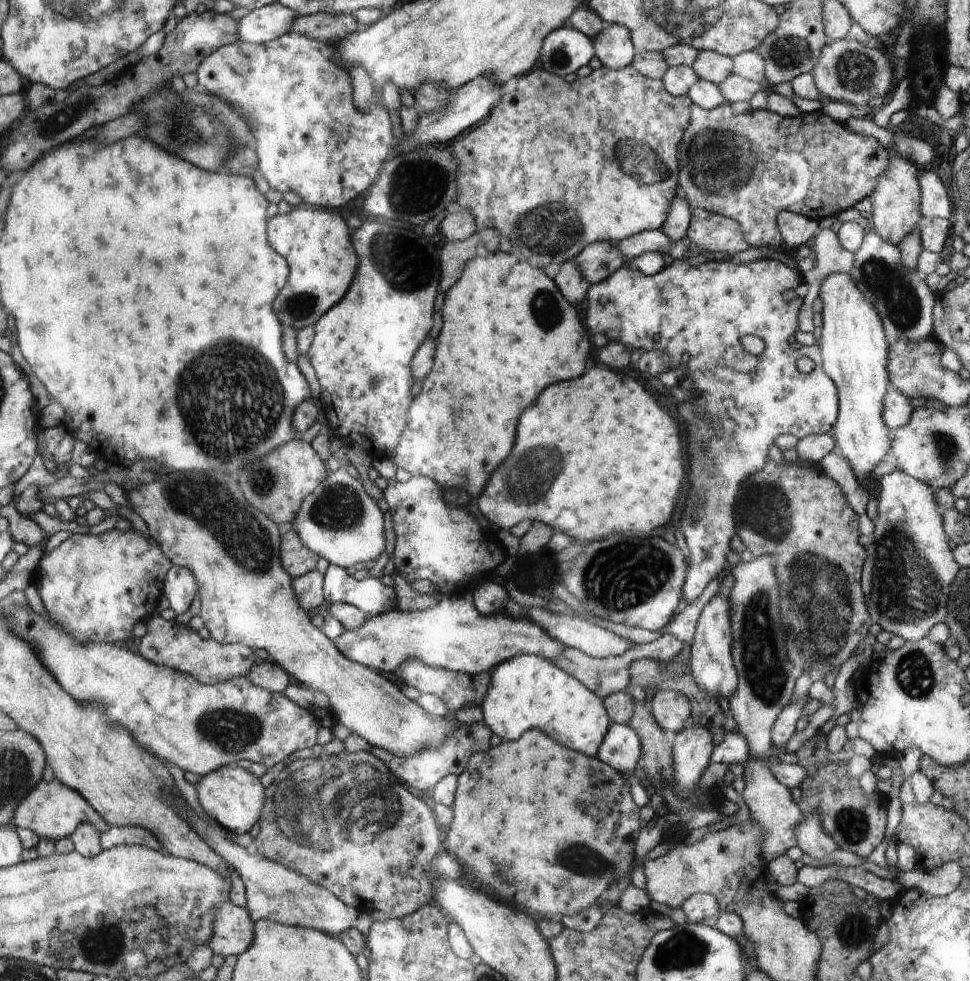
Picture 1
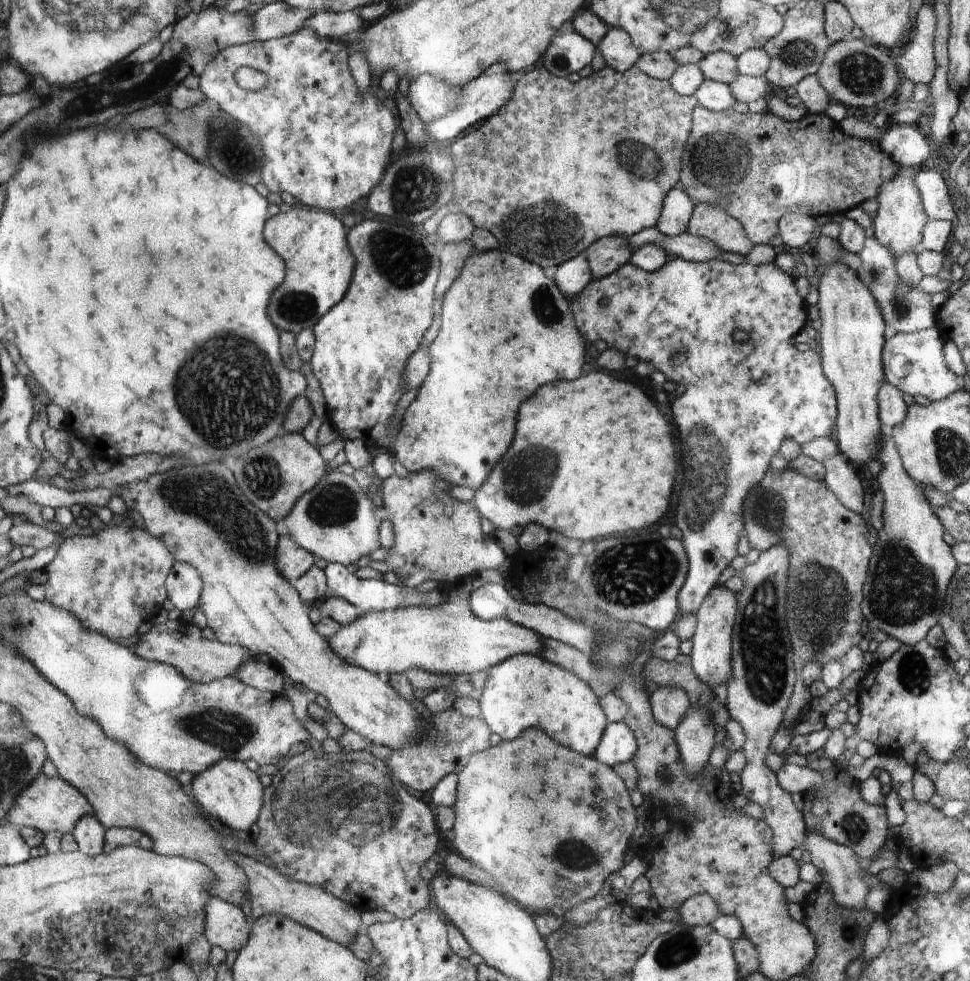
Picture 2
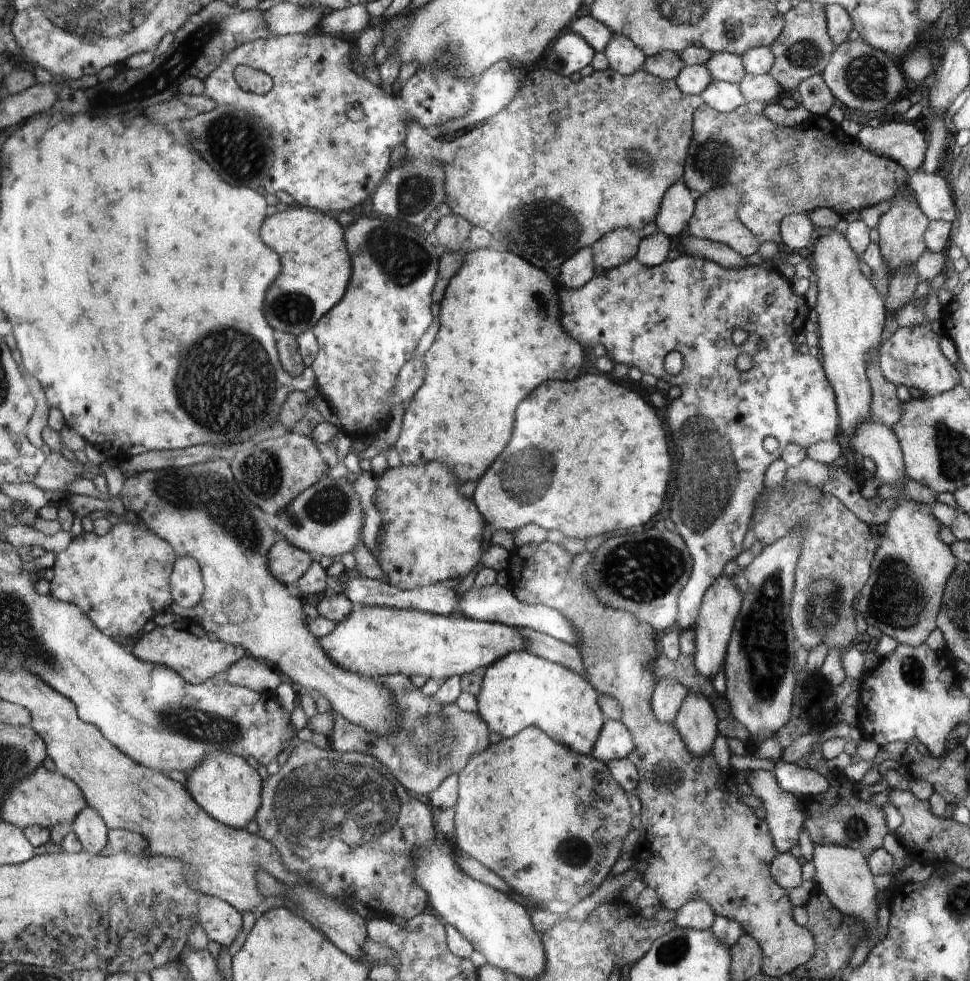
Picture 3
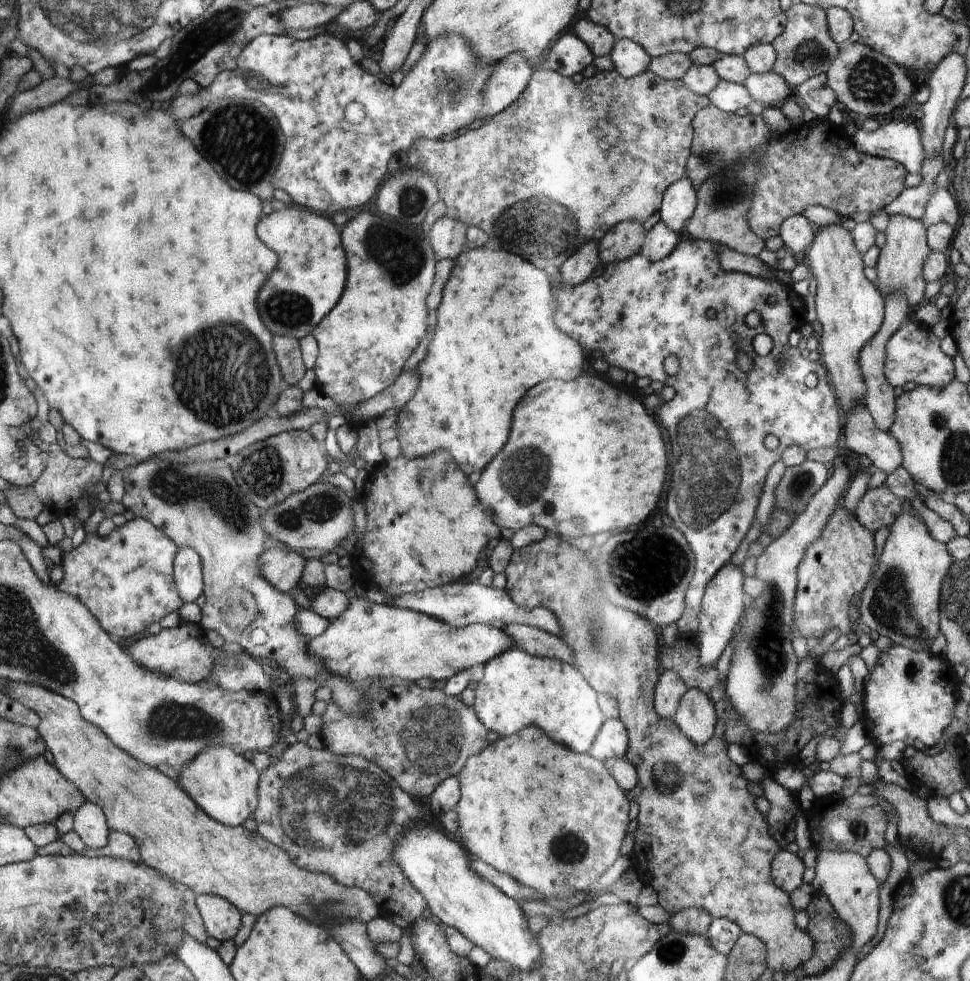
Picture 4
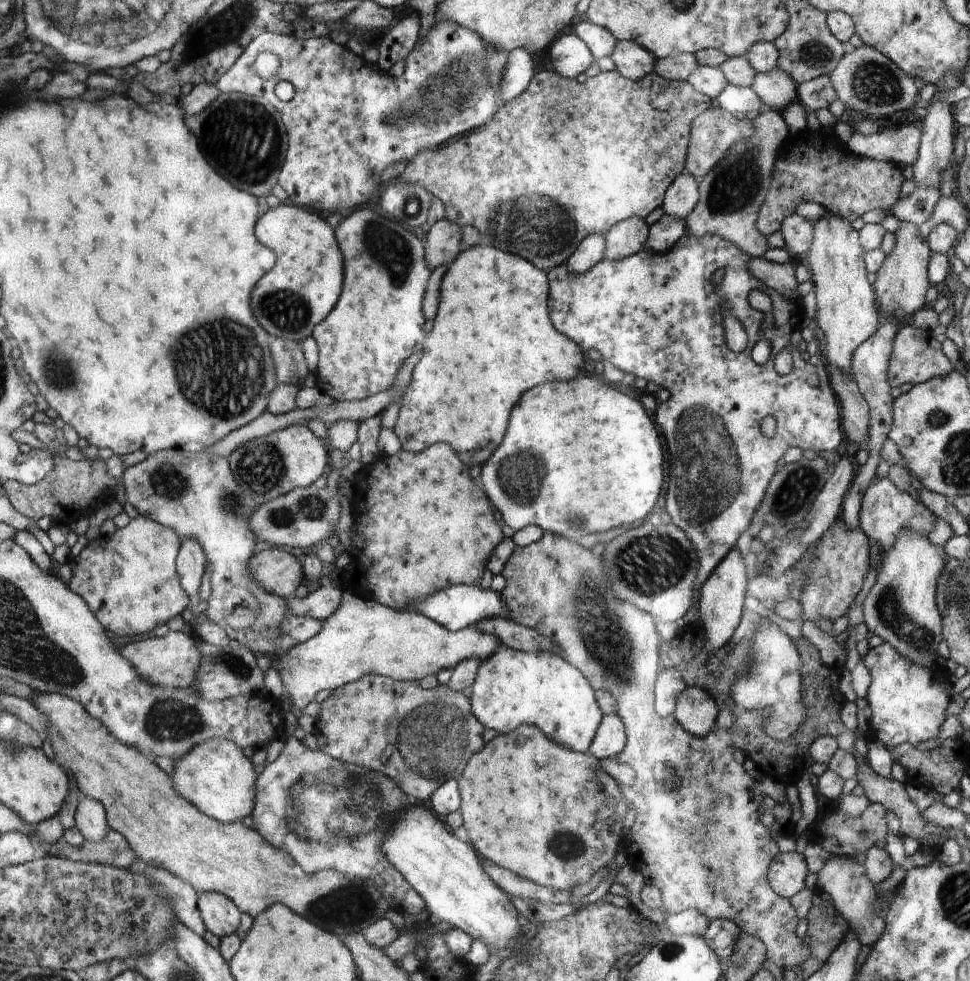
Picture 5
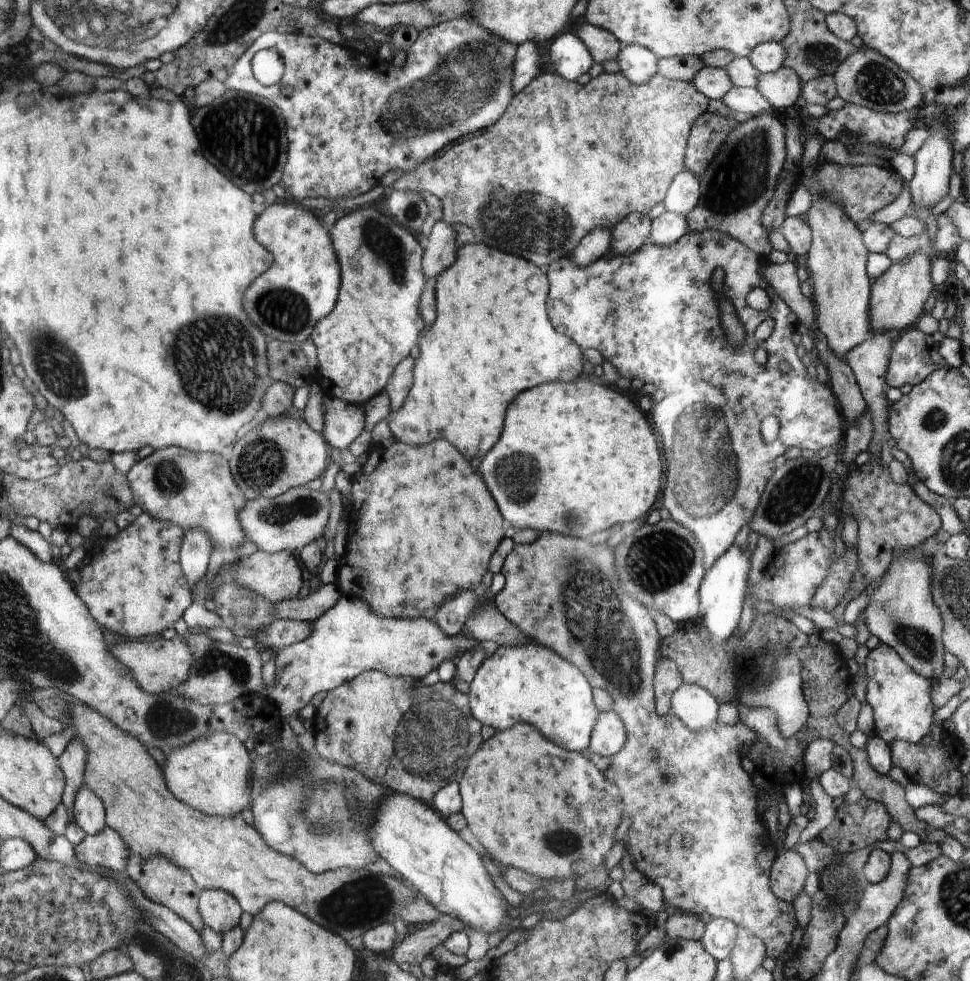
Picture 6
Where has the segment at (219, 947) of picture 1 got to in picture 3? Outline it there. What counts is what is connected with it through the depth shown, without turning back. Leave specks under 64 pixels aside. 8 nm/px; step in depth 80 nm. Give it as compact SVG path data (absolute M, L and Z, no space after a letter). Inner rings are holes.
M199 894L197 897L199 924L204 928L209 941L216 942L221 948L228 948L243 928L242 913L224 900Z

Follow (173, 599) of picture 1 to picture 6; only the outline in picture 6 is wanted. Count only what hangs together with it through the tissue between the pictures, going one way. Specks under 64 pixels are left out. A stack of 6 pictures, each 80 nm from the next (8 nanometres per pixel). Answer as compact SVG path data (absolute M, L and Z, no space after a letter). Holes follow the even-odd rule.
M190 528L184 531L184 544L181 546L181 569L193 590L193 586L198 585L202 576L206 574L214 544L204 529Z

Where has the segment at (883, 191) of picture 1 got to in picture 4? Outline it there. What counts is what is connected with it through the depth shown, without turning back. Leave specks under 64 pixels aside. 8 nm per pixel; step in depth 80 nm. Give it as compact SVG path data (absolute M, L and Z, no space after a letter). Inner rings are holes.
M902 214L890 216L888 227L884 231L886 243L881 249L875 267L878 271L878 290L884 296L892 294L896 290L902 290L912 308L926 302L925 287L927 283L922 276L922 266L924 266L926 256L931 252L927 244L926 232L923 220L908 218Z

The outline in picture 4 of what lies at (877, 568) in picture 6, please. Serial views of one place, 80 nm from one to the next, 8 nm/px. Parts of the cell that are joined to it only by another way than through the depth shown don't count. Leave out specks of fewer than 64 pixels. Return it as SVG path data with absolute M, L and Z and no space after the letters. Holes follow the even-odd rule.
M884 484L862 496L854 510L854 516L862 526L875 534L880 527L889 528L902 512L919 516L908 501L893 496Z

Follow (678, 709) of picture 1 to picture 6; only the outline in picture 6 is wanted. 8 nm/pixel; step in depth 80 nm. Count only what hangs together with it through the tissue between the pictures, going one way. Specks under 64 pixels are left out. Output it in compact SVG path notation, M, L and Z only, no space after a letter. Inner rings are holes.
M660 656L653 676L655 707L659 715L666 716L671 713L672 694L682 683L682 677L675 662Z

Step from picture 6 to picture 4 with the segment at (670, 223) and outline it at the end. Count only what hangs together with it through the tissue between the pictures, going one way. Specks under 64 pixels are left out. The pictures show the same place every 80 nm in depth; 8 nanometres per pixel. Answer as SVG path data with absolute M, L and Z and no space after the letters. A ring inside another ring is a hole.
M658 220L646 233L640 253L652 262L662 260L676 248L677 242L678 233Z

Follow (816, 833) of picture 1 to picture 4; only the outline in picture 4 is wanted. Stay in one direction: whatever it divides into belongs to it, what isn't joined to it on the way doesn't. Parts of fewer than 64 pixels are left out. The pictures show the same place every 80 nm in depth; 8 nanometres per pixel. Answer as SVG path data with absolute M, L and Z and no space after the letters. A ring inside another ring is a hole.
M818 850L815 869L816 876L811 886L828 898L838 916L852 928L852 950L858 959L862 948L874 938L878 930L880 884L872 876L866 860L856 852Z

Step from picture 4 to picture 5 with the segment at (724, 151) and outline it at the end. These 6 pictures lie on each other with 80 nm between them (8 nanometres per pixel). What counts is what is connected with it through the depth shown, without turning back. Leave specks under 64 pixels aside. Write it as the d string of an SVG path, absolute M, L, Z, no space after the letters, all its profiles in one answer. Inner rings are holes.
M710 107L692 121L692 148L686 159L685 172L690 173L699 183L703 176L725 157L726 151L740 139L749 137L753 131L753 122L744 116L735 116L720 107ZM807 128L802 134L795 136L796 138L790 135L786 137L785 144L782 145L782 152L777 156L774 174L771 176L771 188L759 208L756 226L763 235L768 237L773 232L779 231L784 219L794 213L795 206L800 201L817 202L830 213L852 222L869 210L890 208L898 200L901 186L906 180L900 166L894 164L894 162L858 157L850 152L842 156L842 152L840 152L841 142L833 134L820 131L812 132Z

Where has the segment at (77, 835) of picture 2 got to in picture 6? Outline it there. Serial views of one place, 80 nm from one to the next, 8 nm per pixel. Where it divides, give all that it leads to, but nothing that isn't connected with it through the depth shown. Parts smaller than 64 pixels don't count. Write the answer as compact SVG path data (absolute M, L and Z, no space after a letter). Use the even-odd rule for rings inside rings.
M86 785L76 793L72 805L73 821L87 835L93 835L104 828L104 804Z

